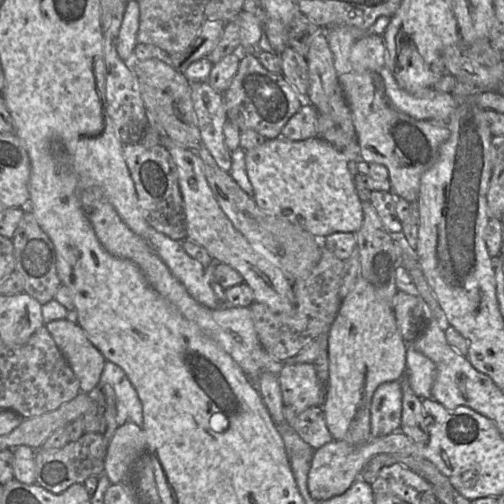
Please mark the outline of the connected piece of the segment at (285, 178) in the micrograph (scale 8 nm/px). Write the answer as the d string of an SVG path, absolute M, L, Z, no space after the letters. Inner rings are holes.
M277 137L267 140L262 145L246 151L245 166L253 187L252 198L263 211L285 218L320 240L337 232L356 233L361 227L364 216L362 201L348 162L341 150L322 138L289 141Z

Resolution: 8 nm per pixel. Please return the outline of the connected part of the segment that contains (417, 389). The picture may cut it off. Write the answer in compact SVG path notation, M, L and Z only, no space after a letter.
M408 344L406 352L406 377L410 388L420 399L432 398L432 386L436 376L435 364Z

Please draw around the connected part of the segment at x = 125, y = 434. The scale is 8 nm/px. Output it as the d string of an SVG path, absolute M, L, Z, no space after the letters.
M134 423L119 426L108 444L104 475L111 484L128 483L136 461L146 452L142 427Z

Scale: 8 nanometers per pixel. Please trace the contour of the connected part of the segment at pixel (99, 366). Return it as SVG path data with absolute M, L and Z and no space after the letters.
M66 318L46 323L45 327L77 377L80 391L89 393L96 388L99 385L106 359L89 341L84 330L78 325L78 323L72 323Z

